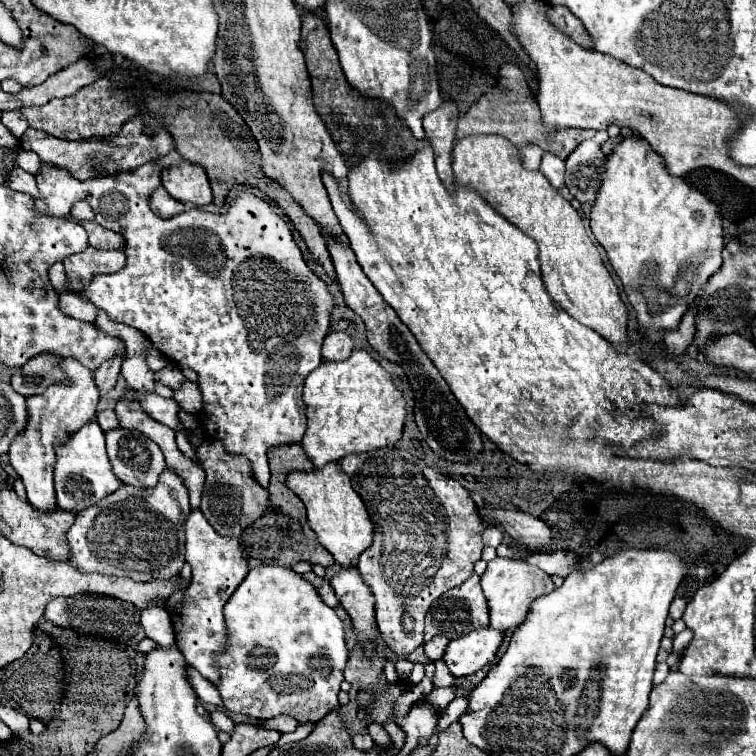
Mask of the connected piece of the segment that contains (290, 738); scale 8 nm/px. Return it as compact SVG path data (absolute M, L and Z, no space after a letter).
M312 722L298 724L298 728L296 728L292 734L282 734L282 738L278 740L278 746L288 744L288 742L298 742L298 740L304 740L304 738L306 738L312 730L314 730L314 724L312 724Z

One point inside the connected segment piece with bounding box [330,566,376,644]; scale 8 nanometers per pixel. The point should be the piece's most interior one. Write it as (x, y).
(354, 594)

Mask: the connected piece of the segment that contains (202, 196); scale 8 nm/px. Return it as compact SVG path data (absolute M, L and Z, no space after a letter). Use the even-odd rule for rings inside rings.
M186 160L162 170L162 186L172 198L180 202L190 202L194 206L212 202L212 190L206 172L198 164Z

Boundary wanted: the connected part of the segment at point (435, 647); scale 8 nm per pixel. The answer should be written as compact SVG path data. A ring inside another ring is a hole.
M434 636L430 642L424 644L424 652L430 660L440 660L446 652L446 646L448 646L448 638L446 636Z

